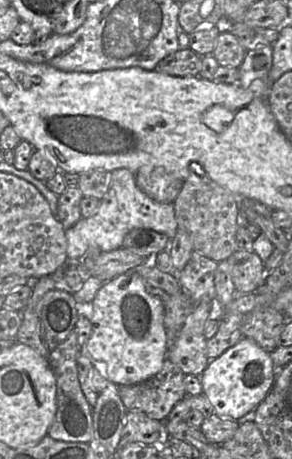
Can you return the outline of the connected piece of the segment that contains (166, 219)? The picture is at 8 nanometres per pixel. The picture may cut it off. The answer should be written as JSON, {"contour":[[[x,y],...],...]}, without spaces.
{"contour":[[[121,168],[111,172],[112,182],[100,205],[89,218],[81,218],[65,230],[67,260],[77,262],[90,248],[109,252],[122,247],[125,236],[133,229],[149,229],[165,234],[170,240],[178,231],[174,203],[160,203],[148,197],[136,184],[136,174]]]}

